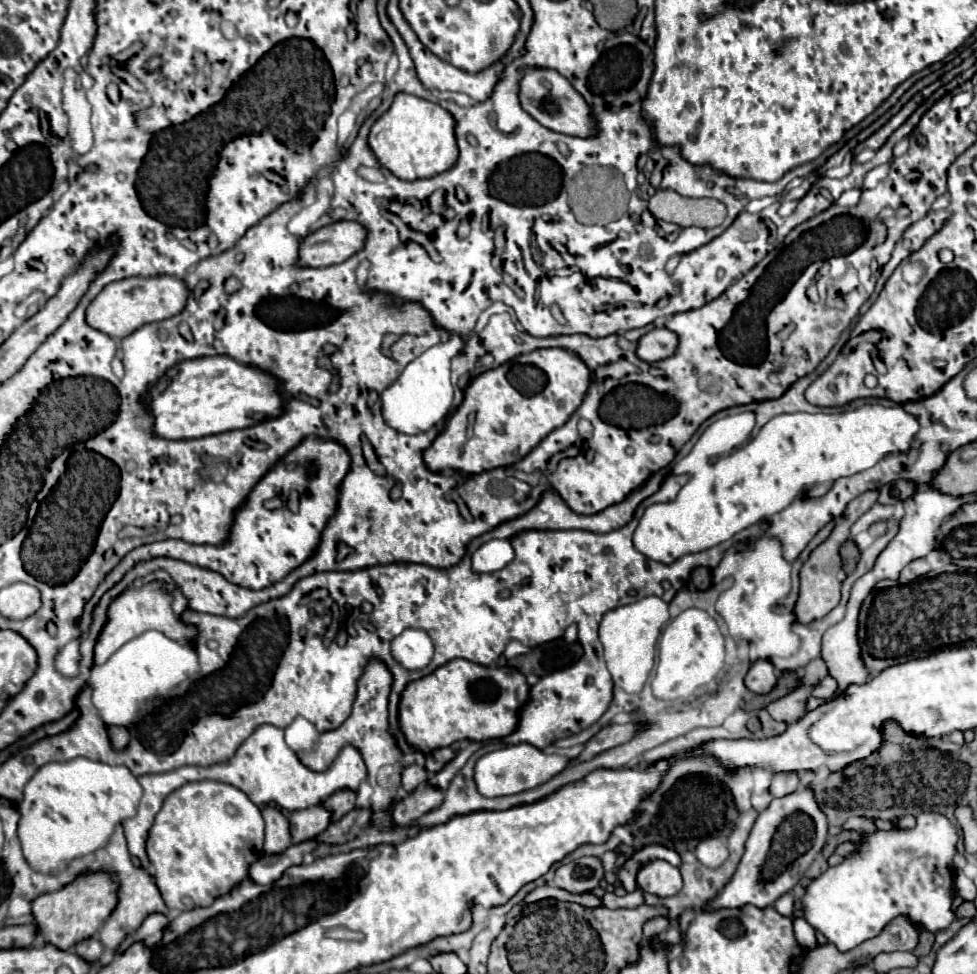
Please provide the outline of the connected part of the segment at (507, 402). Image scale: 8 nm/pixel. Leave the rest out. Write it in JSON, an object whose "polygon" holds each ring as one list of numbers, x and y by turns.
{"polygon":[[565,348,519,354,515,360,479,374,469,384,463,404,447,418,445,432,433,440,423,458,433,472,457,470,479,474,491,468,511,466,571,418,581,406,591,382,591,370,585,362]]}

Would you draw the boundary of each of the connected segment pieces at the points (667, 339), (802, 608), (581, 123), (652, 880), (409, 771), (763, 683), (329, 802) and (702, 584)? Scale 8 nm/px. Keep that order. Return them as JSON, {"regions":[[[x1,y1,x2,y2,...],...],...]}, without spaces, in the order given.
{"regions":[[[653,328,637,344,637,356,645,362,657,362,673,356,677,350,677,334,667,328]],[[835,540,823,542,801,566,799,600,793,610,797,622,801,624,809,624,817,618,823,618,839,604,841,582,833,572,825,570,825,564,839,556,839,542,833,542]],[[525,68,519,98,521,98,523,110,529,112,539,124,543,124,545,128,549,128,553,132,567,134,567,136,577,136,577,138,591,138,593,134,597,134,597,124,593,122,589,104,571,86,571,82,555,70]],[[651,860,643,864,637,872,637,882,645,892,657,894,661,898,673,896,681,890,679,868,671,866,665,860]],[[417,764,407,766,407,768,403,770,403,774,401,774,401,782,403,782,403,788,405,788,407,792,413,792,417,786,425,784,427,780,429,780,427,770,425,770,423,766,417,766]],[[755,660,745,676,745,686,755,694,767,694,775,686,777,676,773,674,773,664,769,660]],[[339,790,339,792,331,794,331,796,323,802,325,810,329,810,329,814,333,814,331,822,341,820,349,810,353,810,353,808,355,808,355,798,357,798,357,794,355,794,353,790]],[[697,568,697,570,693,570,691,582,695,584,697,590,707,590,711,586,711,572,709,572,709,568]]]}

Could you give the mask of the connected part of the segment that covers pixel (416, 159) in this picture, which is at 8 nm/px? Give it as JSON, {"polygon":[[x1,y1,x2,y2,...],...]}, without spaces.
{"polygon":[[399,92,391,108,373,124,369,132,369,146,377,160,401,180,437,176,449,170,459,158,455,118,439,104,405,92]]}

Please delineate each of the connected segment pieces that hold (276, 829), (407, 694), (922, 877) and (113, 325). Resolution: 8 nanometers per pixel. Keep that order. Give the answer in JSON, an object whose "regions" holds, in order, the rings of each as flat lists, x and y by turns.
{"regions":[[[265,806,263,820,265,820,263,852,265,854,279,854,285,848,289,848,291,846,289,824,287,824,287,818,281,814,281,810,275,806]],[[457,658,405,686,399,700,399,728,407,744,423,754,465,738,503,738,517,728,517,712,527,698,529,686,519,670,509,666,489,668]],[[921,812,917,816,917,826,913,830,893,828,889,832,865,834,865,840,857,844,855,854,847,856,839,866,829,868,807,886,807,892,803,896,805,920,815,930,823,932,827,940,835,944,841,952,851,950,861,942,877,936,899,914,905,914,909,922,921,924,925,926,925,930,933,934,945,930,955,918,955,914,951,912,951,898,953,898,951,862,955,856,955,842,957,842,955,826,943,814,935,812]],[[155,276,155,278,125,278,111,282,97,294,97,298,85,310,85,320,95,330,109,334,111,338,125,338,133,334,133,330,141,328,143,324,159,322,179,314,185,308,189,290,183,280,175,276]]]}

